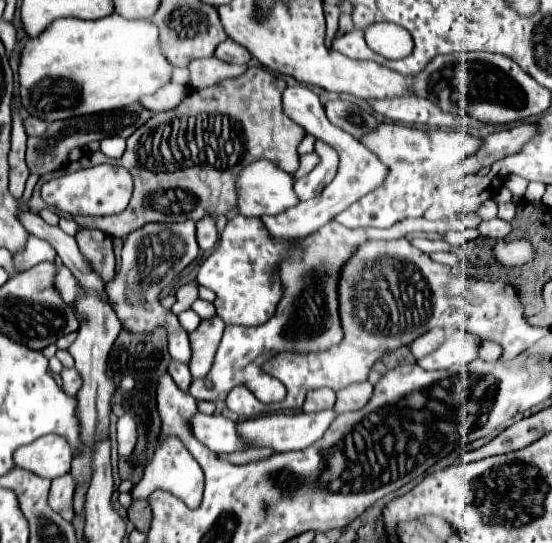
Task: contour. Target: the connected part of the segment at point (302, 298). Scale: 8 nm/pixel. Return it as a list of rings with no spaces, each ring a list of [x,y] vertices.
[[[459,213],[459,219],[457,217],[450,217],[450,219],[442,219],[442,221],[428,221],[428,219],[406,219],[406,221],[400,221],[388,229],[348,229],[344,225],[340,225],[338,221],[328,221],[324,227],[320,227],[316,233],[304,237],[296,249],[292,249],[292,253],[280,263],[278,267],[278,273],[280,273],[280,279],[282,279],[282,299],[278,301],[278,307],[276,307],[276,313],[270,317],[270,321],[266,321],[264,325],[258,325],[258,327],[242,327],[242,325],[226,325],[224,329],[224,335],[222,335],[222,341],[218,345],[218,351],[216,351],[216,357],[214,357],[214,365],[210,369],[210,373],[202,379],[194,379],[188,393],[198,399],[198,401],[224,401],[226,395],[236,387],[236,385],[244,385],[248,387],[256,397],[258,401],[262,403],[276,403],[276,401],[282,401],[286,397],[286,391],[284,391],[284,385],[274,379],[272,375],[264,373],[262,365],[272,359],[276,353],[282,353],[282,351],[288,351],[288,353],[322,353],[334,345],[338,345],[342,339],[344,339],[344,331],[342,331],[342,325],[340,325],[340,303],[338,303],[338,283],[340,283],[340,273],[342,273],[342,267],[352,259],[352,255],[356,253],[356,249],[360,245],[364,245],[366,241],[372,241],[372,239],[400,239],[408,233],[416,233],[416,231],[426,231],[426,233],[446,233],[446,231],[452,231],[452,229],[476,229],[480,225],[480,217],[476,215],[466,215],[474,213]]]

